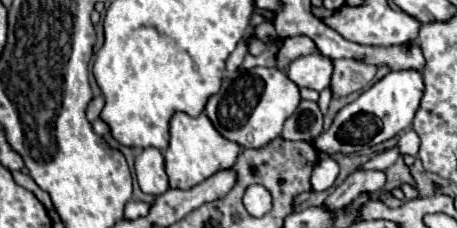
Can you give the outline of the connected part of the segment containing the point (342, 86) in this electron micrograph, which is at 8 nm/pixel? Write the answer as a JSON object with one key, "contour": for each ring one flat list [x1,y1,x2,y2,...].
{"contour":[[334,60,332,74,332,96,348,96,362,90,376,74,376,66,358,62,358,60]]}

